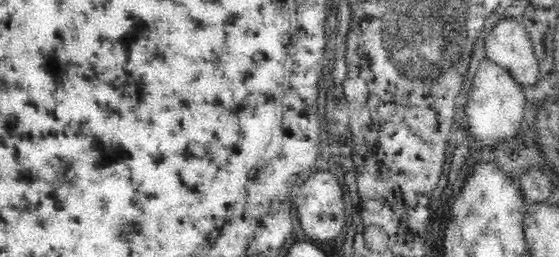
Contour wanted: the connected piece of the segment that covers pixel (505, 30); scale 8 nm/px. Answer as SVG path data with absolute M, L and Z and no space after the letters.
M502 19L485 39L485 59L505 69L523 87L539 81L539 67L532 44L518 19Z

